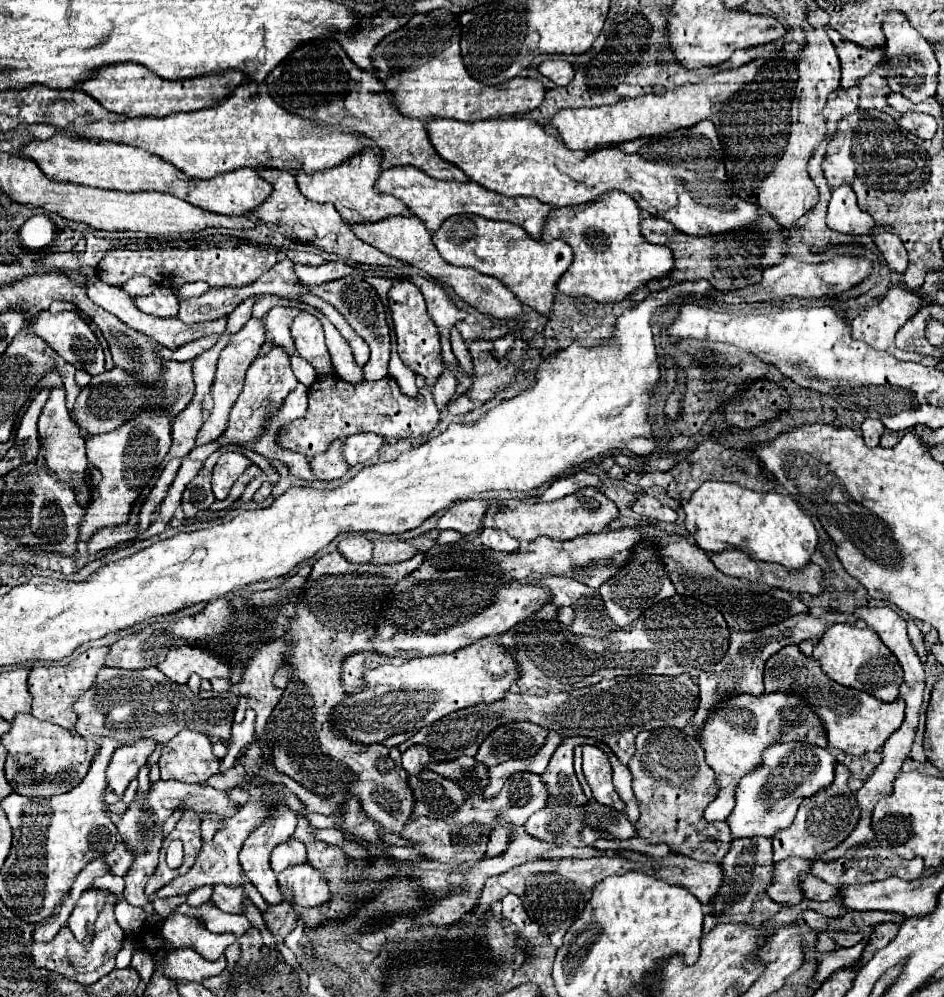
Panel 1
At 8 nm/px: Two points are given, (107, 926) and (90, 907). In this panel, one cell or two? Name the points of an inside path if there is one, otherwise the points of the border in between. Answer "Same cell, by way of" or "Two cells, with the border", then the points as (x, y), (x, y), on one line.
Two cells, with the border (66, 926), (75, 935), (75, 939), (79, 943), (89, 944), (94, 939), (96, 920), (106, 907), (108, 901), (107, 893)

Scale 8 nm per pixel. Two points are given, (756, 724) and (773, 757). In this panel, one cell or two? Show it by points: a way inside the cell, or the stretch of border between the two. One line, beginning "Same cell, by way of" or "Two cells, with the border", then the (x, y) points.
Two cells, with the border (735, 796), (739, 781), (747, 773), (760, 767), (763, 753), (771, 745), (789, 741), (804, 741), (827, 748)

